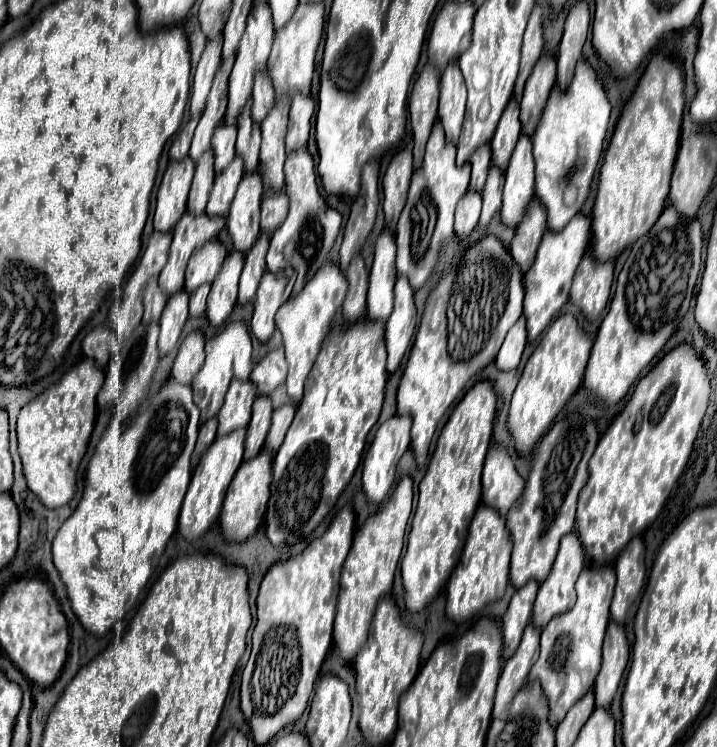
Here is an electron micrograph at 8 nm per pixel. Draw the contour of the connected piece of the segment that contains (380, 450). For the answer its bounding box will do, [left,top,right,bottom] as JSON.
[363,414,411,504]

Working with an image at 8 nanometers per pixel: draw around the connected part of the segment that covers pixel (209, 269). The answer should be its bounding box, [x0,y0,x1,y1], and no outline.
[185,240,227,292]

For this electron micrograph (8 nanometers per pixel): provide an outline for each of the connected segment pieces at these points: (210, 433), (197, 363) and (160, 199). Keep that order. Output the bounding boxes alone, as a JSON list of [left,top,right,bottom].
[[193,418,217,464],[171,330,205,384],[153,158,195,230]]

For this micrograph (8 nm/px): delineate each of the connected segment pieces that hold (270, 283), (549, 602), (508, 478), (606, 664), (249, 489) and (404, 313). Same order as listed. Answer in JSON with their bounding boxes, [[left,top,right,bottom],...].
[[251,272,295,342],[533,532,583,628],[481,442,525,516],[595,622,629,706],[219,448,273,542],[385,278,417,372]]

